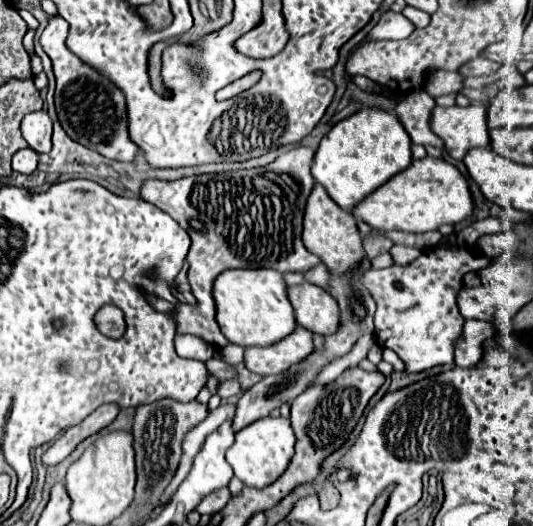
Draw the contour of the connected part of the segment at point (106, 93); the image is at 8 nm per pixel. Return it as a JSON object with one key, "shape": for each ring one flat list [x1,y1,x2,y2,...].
{"shape":[[53,16,43,30,39,44,45,54,53,62,53,72,57,78,57,92,55,92,55,106,57,116,67,132,69,138,99,152,105,158,119,160,119,162,133,162,139,146,129,138,127,132,127,106,123,92,109,80,103,78,101,72,81,62,65,44,69,24,61,16]]}

